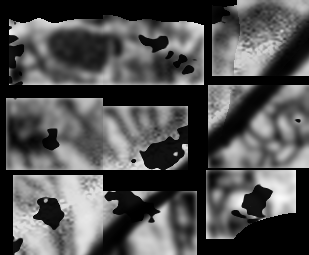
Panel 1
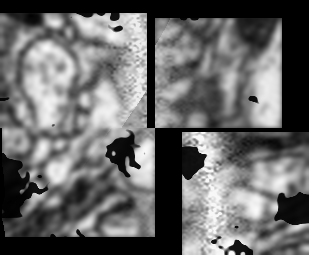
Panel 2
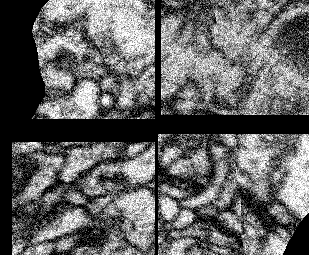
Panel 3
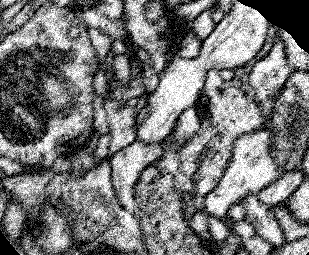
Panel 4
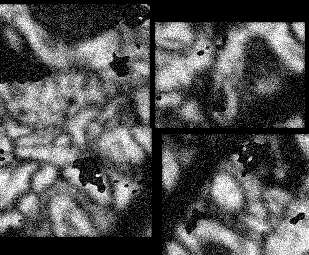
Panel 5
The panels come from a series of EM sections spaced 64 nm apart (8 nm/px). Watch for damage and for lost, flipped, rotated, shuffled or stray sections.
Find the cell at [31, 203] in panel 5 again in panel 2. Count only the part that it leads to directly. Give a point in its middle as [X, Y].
[53, 17]

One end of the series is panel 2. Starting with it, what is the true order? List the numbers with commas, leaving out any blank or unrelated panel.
2, 3, 5, 4, 1

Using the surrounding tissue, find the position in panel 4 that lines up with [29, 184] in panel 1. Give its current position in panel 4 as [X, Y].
[247, 241]

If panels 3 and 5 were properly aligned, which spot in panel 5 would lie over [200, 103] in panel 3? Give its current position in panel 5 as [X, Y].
[113, 125]

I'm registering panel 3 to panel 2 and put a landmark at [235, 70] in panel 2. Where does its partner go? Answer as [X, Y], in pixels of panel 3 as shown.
[281, 93]

